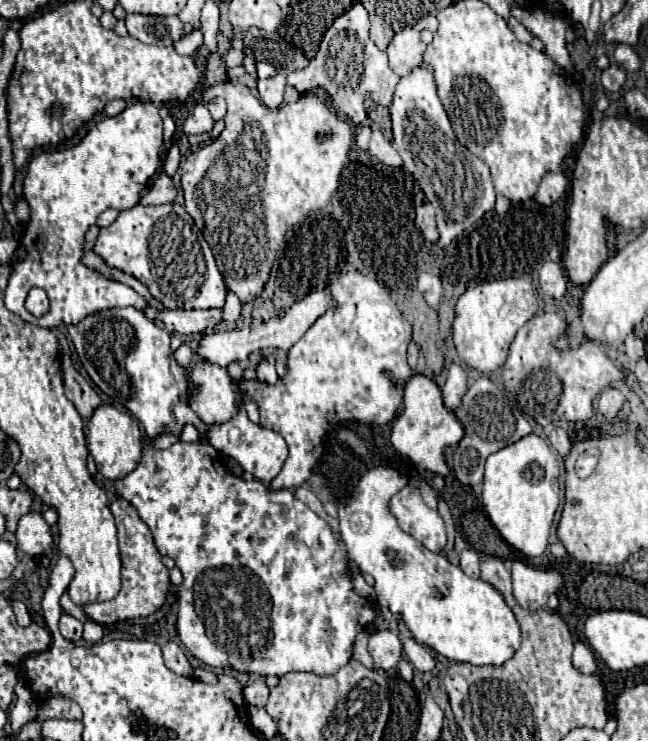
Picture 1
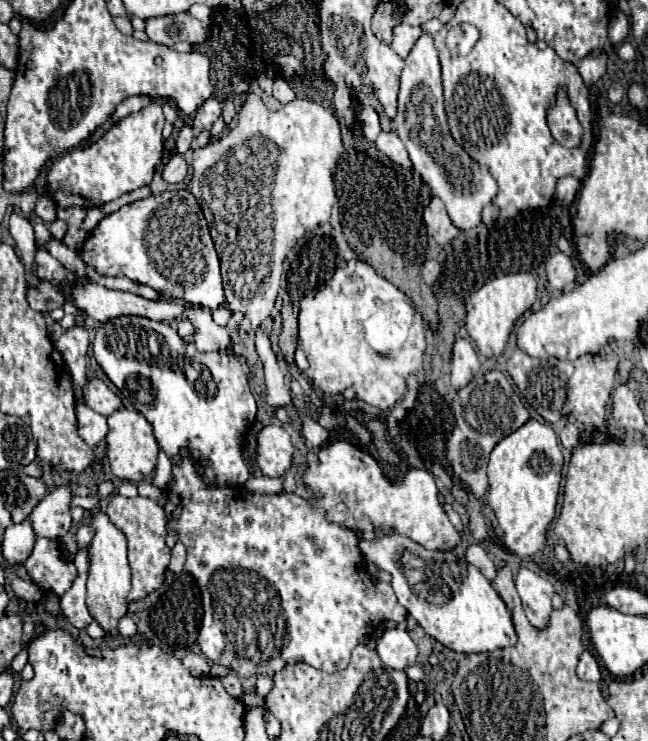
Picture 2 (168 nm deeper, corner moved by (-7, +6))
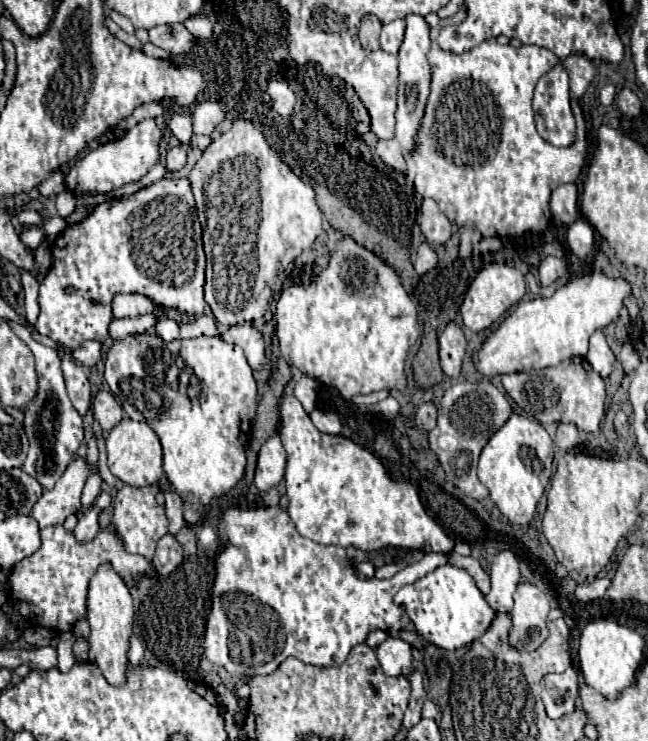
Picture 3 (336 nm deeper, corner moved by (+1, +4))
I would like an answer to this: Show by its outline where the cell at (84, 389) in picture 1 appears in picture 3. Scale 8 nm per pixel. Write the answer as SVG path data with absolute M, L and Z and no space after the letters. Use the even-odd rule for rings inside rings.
M98 392L96 394L94 416L98 418L104 432L108 432L112 426L116 426L120 422L120 412L122 412L122 406L116 402L113 394L110 394L110 392Z

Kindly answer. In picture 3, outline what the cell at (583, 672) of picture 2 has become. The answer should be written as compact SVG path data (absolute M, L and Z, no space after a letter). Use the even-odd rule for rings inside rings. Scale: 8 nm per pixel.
M574 668L564 670L562 674L546 674L542 678L542 702L546 706L546 714L550 718L562 718L574 710L574 702L578 700L578 674Z

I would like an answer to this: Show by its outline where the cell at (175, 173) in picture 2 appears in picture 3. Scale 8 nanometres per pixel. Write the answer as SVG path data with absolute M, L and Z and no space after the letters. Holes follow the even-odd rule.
M176 144L168 150L166 154L166 168L170 172L178 172L184 164L186 164L186 156L188 156L188 150L190 146L188 144Z

